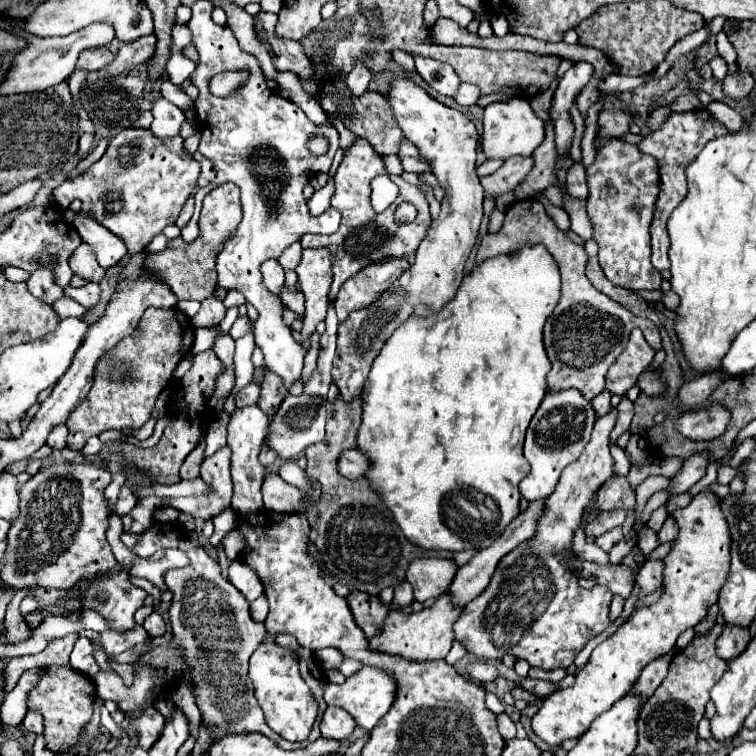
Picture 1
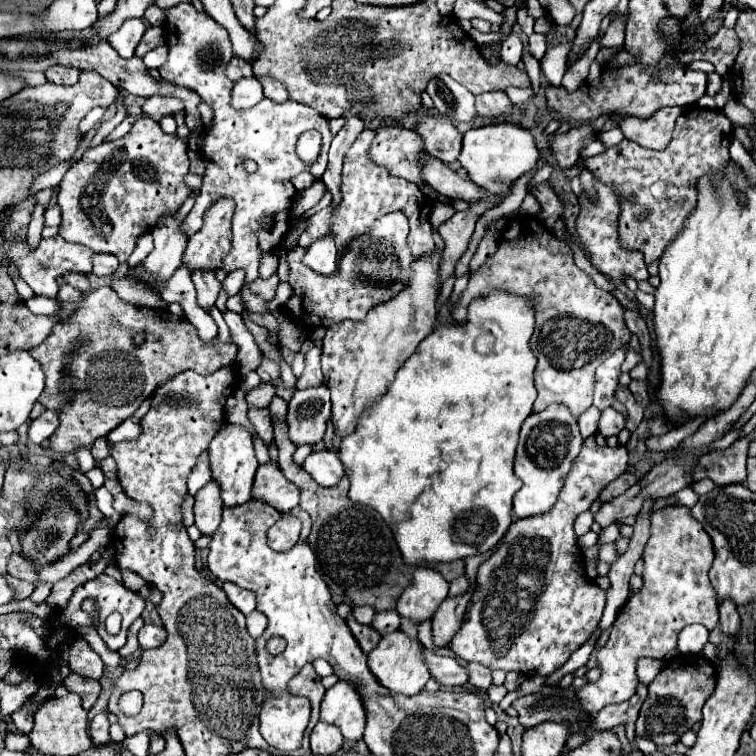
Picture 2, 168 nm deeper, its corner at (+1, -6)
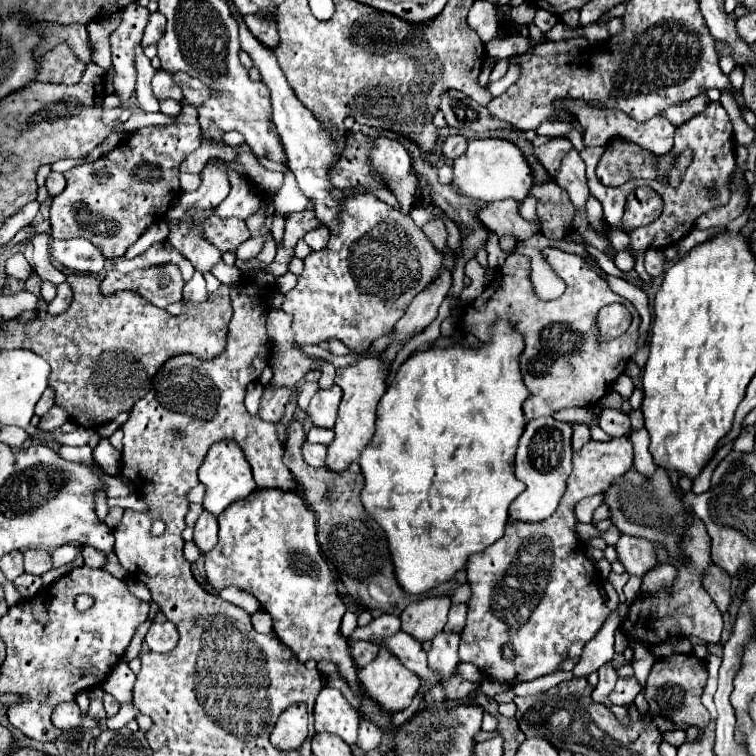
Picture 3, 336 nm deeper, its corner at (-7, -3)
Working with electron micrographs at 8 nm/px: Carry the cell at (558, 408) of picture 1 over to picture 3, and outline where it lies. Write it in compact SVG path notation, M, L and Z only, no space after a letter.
M536 417L526 423L516 451L516 477L526 483L526 491L514 499L510 505L510 519L514 521L544 521L552 511L556 511L564 491L566 481L572 471L572 425L568 421L558 421L554 417Z

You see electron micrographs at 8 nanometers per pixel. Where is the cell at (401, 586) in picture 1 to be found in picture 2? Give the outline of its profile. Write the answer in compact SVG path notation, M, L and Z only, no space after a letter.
M386 610L386 612L380 612L374 616L374 620L370 622L370 626L380 634L390 634L394 630L400 628L400 616L396 614L396 610Z

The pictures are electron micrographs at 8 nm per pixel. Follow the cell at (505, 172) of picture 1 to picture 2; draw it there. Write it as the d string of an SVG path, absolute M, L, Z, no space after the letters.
M488 194L482 204L472 204L468 210L464 212L456 212L450 220L446 220L438 232L444 240L444 252L440 258L440 282L444 282L448 276L454 274L454 266L460 260L460 256L466 252L470 236L474 232L474 224L476 220L494 206L496 194Z

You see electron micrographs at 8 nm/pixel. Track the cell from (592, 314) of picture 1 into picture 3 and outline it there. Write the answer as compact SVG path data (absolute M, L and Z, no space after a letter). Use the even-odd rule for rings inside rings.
M546 247L542 251L544 259L548 261L548 265L554 269L554 273L564 279L566 283L566 293L556 299L556 301L542 301L532 287L530 281L530 261L524 255L508 255L508 259L502 263L502 267L498 269L498 275L494 279L494 283L490 287L486 287L476 301L466 307L464 311L464 319L460 329L472 333L474 337L478 337L480 341L486 341L490 337L490 325L496 319L510 319L514 323L514 327L524 335L526 341L526 349L520 355L520 369L522 369L522 377L526 387L532 391L532 397L524 403L524 415L526 419L534 419L534 417L542 417L542 415L552 415L560 409L568 409L568 407L594 407L606 393L606 389L612 387L612 383L624 373L626 363L632 359L632 355L636 353L636 343L638 343L638 325L640 325L640 315L634 309L634 305L630 301L626 301L624 297L616 295L602 277L598 277L594 271L590 271L580 255L572 255L566 253L562 249L556 247ZM610 303L622 303L630 309L632 313L632 325L628 327L626 335L620 335L612 341L604 341L598 343L598 325L596 325L596 317L598 311L604 305Z

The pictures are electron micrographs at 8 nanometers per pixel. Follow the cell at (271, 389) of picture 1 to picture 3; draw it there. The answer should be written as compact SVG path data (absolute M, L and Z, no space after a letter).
M292 419L284 445L284 465L290 469L296 483L300 483L304 501L318 517L318 543L324 557L336 567L344 587L358 605L366 609L380 609L380 613L400 615L402 609L412 601L412 595L398 587L384 531L380 531L380 525L368 517L360 503L360 489L364 487L362 475L350 471L342 471L340 475L336 475L328 469L312 469L300 455L300 447L304 445L304 441L306 433L302 429L302 423L298 419Z

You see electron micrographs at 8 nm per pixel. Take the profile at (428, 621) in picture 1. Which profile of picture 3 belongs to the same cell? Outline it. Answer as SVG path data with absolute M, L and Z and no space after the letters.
M384 647L368 667L360 669L358 681L364 685L364 691L390 713L404 711L420 689L420 677L408 671L396 655L384 651Z

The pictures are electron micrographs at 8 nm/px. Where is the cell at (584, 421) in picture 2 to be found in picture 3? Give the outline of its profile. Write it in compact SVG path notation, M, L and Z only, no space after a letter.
M574 425L574 451L578 451L584 443L590 441L590 427L588 425Z

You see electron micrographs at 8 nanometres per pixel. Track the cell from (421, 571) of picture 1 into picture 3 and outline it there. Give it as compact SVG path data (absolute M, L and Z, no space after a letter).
M424 597L412 601L402 613L402 631L410 633L418 641L430 641L440 629L444 629L450 611L450 597Z

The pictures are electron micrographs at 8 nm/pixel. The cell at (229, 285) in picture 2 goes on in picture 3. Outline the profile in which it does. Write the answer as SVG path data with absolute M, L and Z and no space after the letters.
M266 235L264 237L250 237L248 241L244 241L236 251L236 259L240 259L240 261L256 259L256 255L260 253L260 247L264 247L264 239L268 239L268 237Z

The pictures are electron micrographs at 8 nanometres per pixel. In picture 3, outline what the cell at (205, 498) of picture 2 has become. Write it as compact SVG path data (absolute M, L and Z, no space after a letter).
M202 511L194 525L194 541L204 553L208 553L216 545L216 539L218 539L218 517L208 515L208 511Z

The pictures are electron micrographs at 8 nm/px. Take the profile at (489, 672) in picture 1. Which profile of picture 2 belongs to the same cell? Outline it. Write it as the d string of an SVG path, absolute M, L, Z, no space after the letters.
M422 646L422 656L424 656L424 662L428 666L430 678L434 678L440 686L464 686L464 684L468 684L466 668L460 666L454 658L434 654L432 650L428 650L424 646Z

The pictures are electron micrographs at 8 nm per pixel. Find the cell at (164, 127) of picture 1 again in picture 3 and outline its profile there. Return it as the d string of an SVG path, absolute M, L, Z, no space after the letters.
M162 69L156 71L156 75L152 79L152 89L154 89L156 99L176 99L176 101L184 99L180 87L172 81L172 75Z

